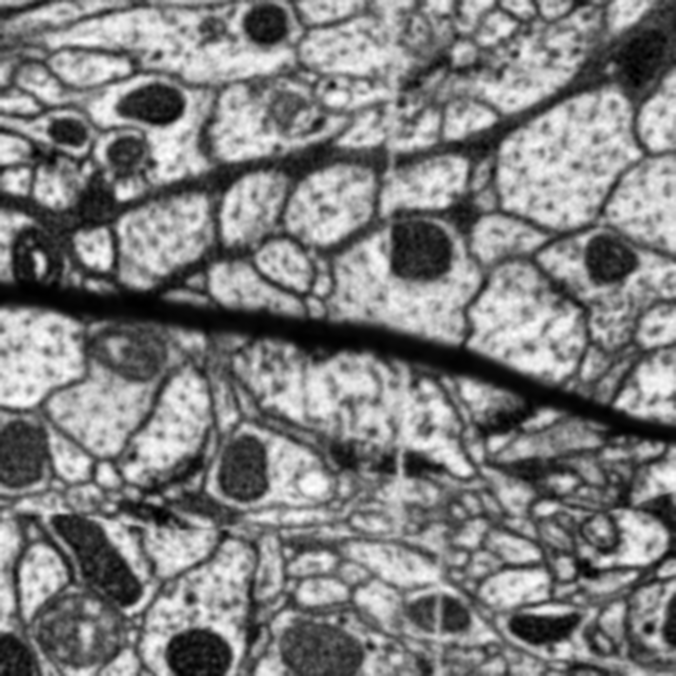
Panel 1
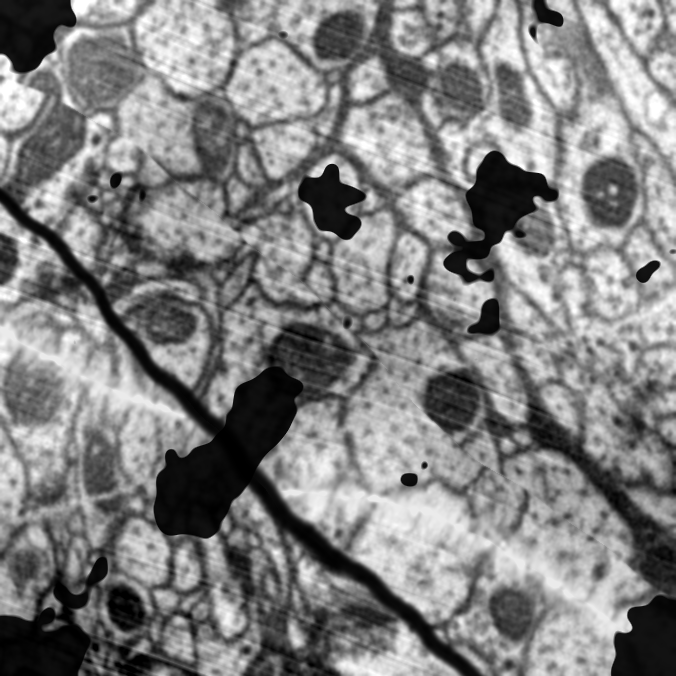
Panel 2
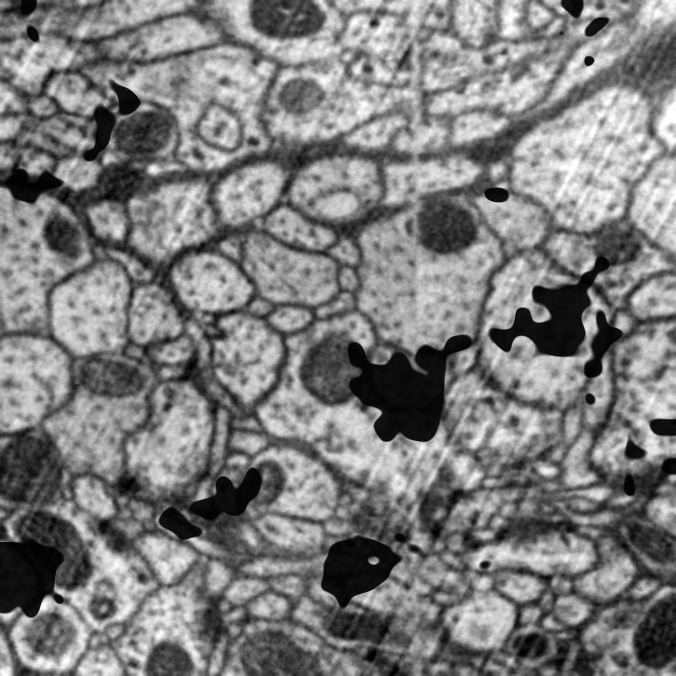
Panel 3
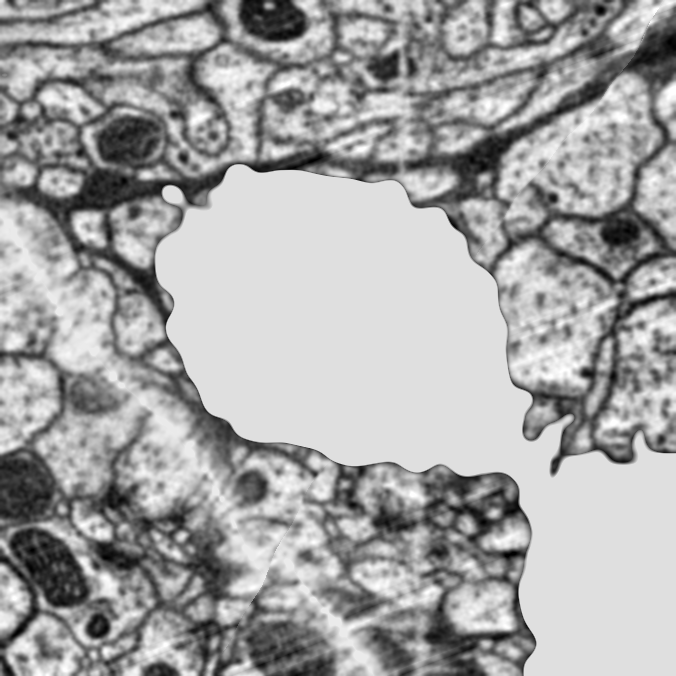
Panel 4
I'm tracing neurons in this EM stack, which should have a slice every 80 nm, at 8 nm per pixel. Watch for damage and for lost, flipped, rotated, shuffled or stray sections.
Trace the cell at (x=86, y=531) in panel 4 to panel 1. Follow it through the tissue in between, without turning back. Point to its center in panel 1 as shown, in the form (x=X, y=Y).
(x=72, y=465)

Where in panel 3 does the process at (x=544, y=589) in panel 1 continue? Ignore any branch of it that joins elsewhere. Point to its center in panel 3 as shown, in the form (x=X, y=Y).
(x=482, y=621)

